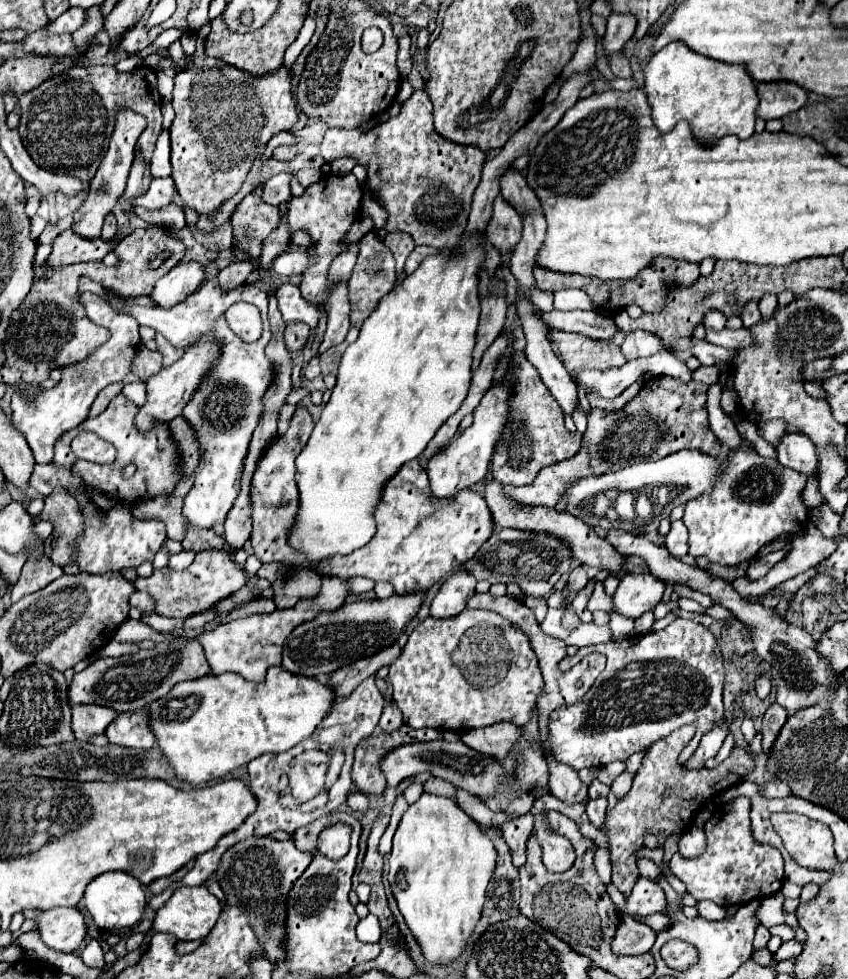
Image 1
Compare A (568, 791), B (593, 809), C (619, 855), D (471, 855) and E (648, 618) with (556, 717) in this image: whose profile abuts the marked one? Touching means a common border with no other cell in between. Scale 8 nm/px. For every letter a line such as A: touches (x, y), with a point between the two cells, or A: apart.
A: touches (565, 763)
B: apart
C: touches (673, 732)
D: apart
E: touches (643, 634)

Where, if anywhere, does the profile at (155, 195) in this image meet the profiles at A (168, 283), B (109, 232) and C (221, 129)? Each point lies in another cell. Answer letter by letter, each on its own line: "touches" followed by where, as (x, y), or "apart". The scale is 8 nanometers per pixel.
A: apart
B: apart
C: touches (174, 183)

